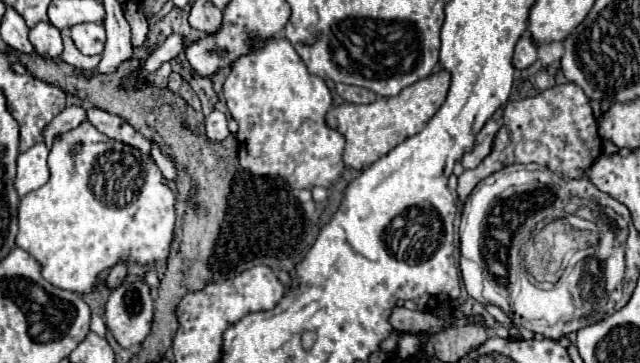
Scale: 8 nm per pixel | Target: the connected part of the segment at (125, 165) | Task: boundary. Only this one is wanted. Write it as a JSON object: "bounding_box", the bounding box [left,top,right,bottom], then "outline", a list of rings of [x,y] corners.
{"bounding_box":[16,122,174,294],"outline":[[[82,122],[54,142],[48,166],[50,180],[20,200],[16,246],[38,260],[42,276],[50,284],[90,294],[96,290],[100,274],[122,256],[142,266],[168,258],[174,194],[148,156],[102,136],[90,122]]]}

